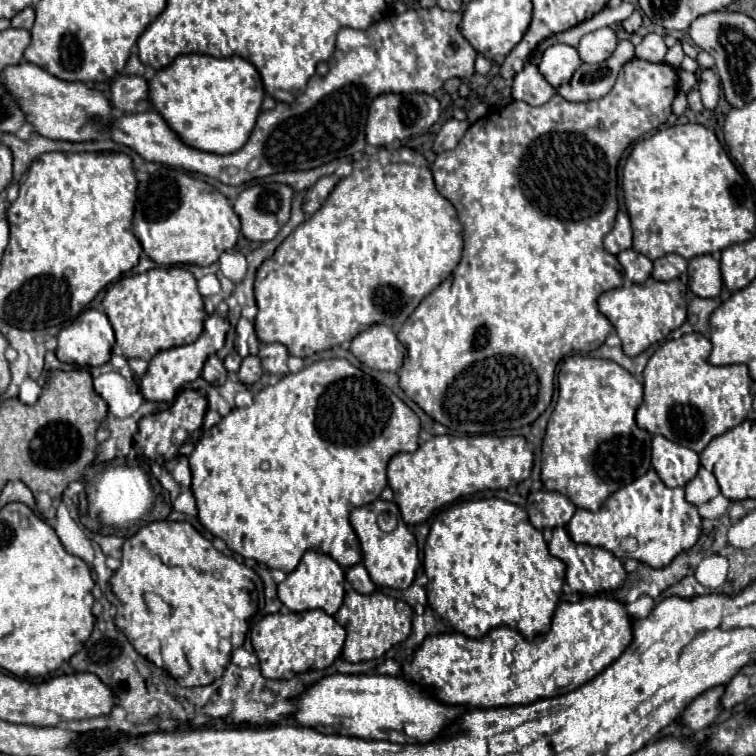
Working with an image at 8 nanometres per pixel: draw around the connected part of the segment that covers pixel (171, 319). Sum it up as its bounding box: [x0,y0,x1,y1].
[102,266,204,360]

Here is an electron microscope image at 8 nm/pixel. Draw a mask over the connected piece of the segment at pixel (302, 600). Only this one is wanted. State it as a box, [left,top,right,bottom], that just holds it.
[278,550,344,616]

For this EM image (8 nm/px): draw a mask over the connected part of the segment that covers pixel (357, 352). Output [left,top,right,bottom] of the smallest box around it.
[350,324,404,372]

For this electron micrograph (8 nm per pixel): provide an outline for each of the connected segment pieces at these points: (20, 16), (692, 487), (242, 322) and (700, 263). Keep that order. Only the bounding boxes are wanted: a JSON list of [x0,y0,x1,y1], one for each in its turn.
[[12,8,36,28],[684,468,720,506],[236,318,258,358],[688,256,722,298]]

